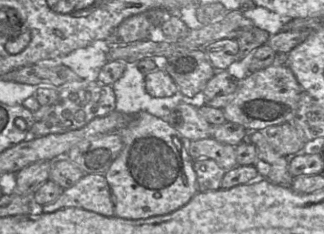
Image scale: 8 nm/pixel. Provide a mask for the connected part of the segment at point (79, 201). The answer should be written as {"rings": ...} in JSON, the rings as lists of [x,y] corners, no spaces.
{"rings":[[[85,174],[74,186],[63,191],[53,203],[42,206],[42,212],[75,207],[114,217],[114,205],[108,182],[103,174]]]}

